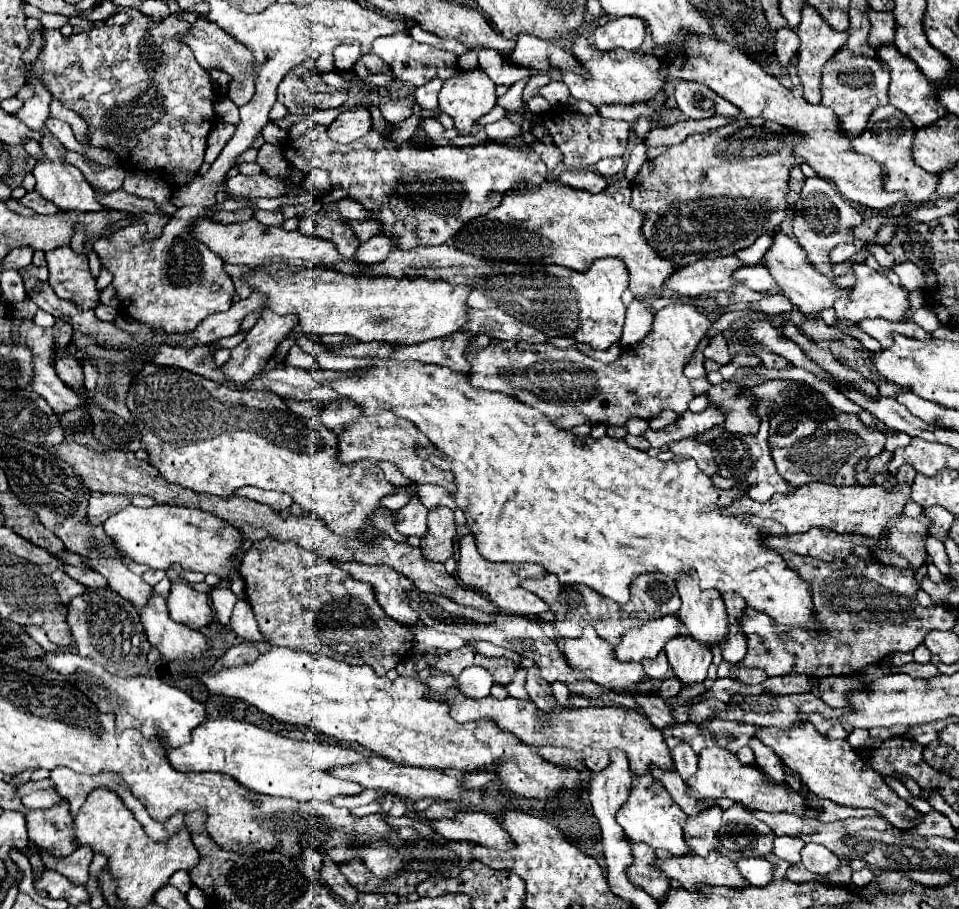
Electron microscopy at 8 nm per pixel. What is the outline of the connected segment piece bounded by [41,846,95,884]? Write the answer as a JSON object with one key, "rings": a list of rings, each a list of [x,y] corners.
{"rings":[[[79,846],[71,856],[67,858],[45,858],[41,854],[41,860],[45,868],[57,870],[65,878],[69,878],[73,884],[85,884],[89,880],[89,864],[93,860],[93,850],[89,846]]]}

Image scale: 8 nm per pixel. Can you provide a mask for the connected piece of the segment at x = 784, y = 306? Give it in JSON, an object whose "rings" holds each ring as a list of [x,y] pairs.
{"rings":[[[771,294],[769,298],[763,298],[763,300],[747,304],[747,306],[755,308],[755,310],[761,310],[765,314],[781,314],[781,312],[795,310],[795,306],[791,304],[791,300],[785,294]]]}

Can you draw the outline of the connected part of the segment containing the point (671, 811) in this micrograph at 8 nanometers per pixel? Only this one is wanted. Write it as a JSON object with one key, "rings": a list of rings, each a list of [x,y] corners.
{"rings":[[[649,772],[637,776],[637,784],[631,788],[629,800],[619,808],[615,818],[631,842],[645,842],[653,848],[665,848],[673,856],[683,856],[691,852],[683,840],[683,830],[681,830],[681,822],[687,818],[687,814],[673,802],[671,794],[661,784],[661,780],[657,780]]]}

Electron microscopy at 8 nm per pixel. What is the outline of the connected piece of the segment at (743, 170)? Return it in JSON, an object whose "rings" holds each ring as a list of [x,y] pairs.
{"rings":[[[727,126],[725,130],[719,130],[715,134],[693,134],[689,136],[687,140],[683,140],[681,144],[675,144],[675,146],[669,146],[667,152],[663,152],[661,156],[649,160],[643,164],[641,172],[635,176],[633,184],[631,184],[631,190],[633,190],[633,202],[631,206],[641,210],[645,214],[645,220],[643,220],[643,236],[647,240],[649,246],[653,246],[653,250],[659,254],[659,256],[665,256],[667,260],[679,264],[679,266],[687,266],[699,258],[719,258],[719,256],[727,256],[727,254],[733,254],[737,250],[743,250],[743,248],[749,248],[761,234],[769,232],[769,230],[775,230],[783,218],[785,218],[785,196],[787,196],[787,190],[789,190],[789,172],[791,168],[799,162],[793,158],[793,132],[777,126],[775,130],[767,130],[767,128],[745,128],[745,130],[733,130],[733,126]]]}

